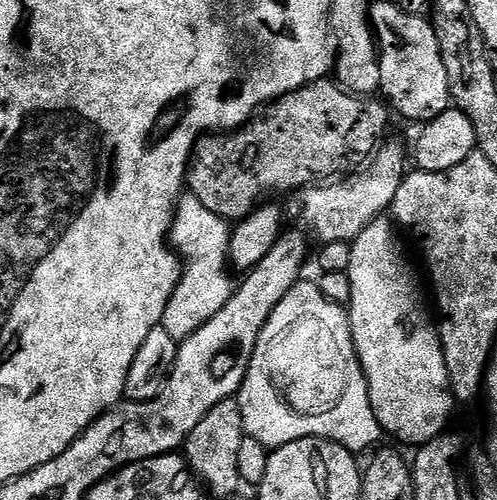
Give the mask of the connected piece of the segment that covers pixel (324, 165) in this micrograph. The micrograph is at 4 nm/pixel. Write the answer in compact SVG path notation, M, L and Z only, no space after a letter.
M330 78L306 84L300 90L273 101L265 111L255 115L249 124L229 134L207 134L196 141L190 152L190 164L186 167L185 187L189 195L200 198L201 204L208 206L212 214L227 222L237 222L251 216L254 209L269 197L266 196L269 192L293 193L309 188L315 182L341 177L367 158L373 157L383 143L382 135L390 124L392 112L381 99L374 99L378 98L360 96L341 88Z

